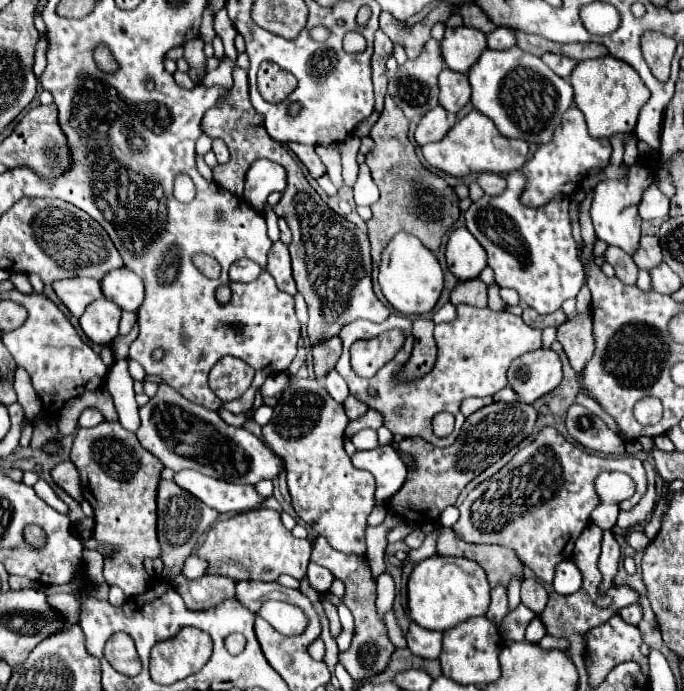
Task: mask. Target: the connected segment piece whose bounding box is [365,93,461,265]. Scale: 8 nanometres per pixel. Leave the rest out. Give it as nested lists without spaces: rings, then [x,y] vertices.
[[[385,95],[385,109],[371,129],[371,137],[375,141],[373,151],[369,151],[365,157],[365,163],[371,169],[373,181],[377,183],[381,191],[381,199],[377,205],[373,205],[373,219],[367,221],[369,237],[371,237],[371,255],[373,261],[379,265],[381,251],[387,247],[387,243],[393,239],[395,233],[405,231],[421,239],[425,247],[429,247],[433,253],[437,253],[441,245],[441,237],[445,231],[451,229],[451,225],[459,219],[459,207],[457,207],[457,195],[453,187],[441,179],[439,175],[431,173],[417,157],[413,143],[409,141],[409,119],[403,115],[401,107],[393,101],[393,97]]]

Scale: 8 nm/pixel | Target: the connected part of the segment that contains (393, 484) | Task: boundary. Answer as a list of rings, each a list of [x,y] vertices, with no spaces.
[[[375,447],[371,451],[355,451],[351,455],[351,461],[357,469],[369,471],[377,481],[375,499],[377,505],[385,505],[385,499],[389,499],[393,493],[397,493],[405,481],[407,467],[401,461],[395,447]]]

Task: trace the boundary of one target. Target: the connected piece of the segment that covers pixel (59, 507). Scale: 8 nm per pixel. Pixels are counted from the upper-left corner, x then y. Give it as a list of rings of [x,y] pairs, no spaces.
[[[39,479],[37,483],[35,483],[35,487],[33,487],[35,491],[37,491],[37,495],[41,495],[43,497],[43,501],[47,503],[47,505],[51,505],[55,511],[59,511],[59,513],[63,513],[63,515],[67,515],[69,513],[69,507],[55,495],[55,491],[43,481],[43,479]]]

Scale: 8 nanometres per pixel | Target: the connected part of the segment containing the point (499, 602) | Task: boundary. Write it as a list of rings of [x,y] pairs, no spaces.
[[[503,585],[491,589],[491,605],[489,605],[489,611],[487,611],[487,617],[499,627],[503,617],[507,615],[507,589]]]

